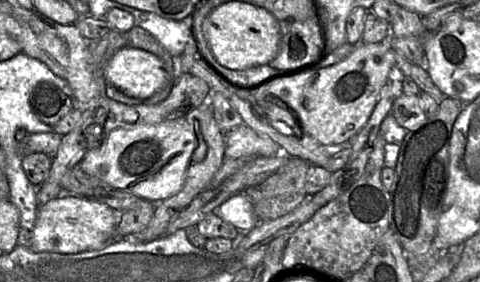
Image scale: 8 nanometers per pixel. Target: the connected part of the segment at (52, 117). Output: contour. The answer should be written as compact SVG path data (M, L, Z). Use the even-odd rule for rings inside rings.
M40 82L33 90L30 104L35 115L50 126L54 126L75 107L73 97L67 96L50 82Z

